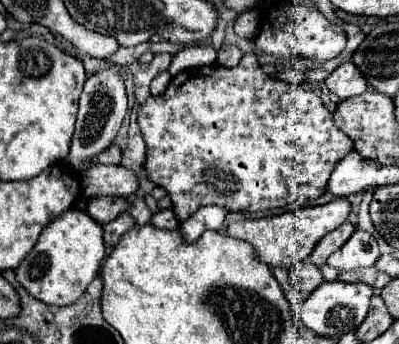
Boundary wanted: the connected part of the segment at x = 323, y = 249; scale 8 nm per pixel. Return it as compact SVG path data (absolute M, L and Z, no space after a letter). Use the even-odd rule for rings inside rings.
M345 221L341 227L337 227L335 231L327 233L327 235L317 243L315 253L311 253L309 261L311 261L313 265L323 265L331 253L335 253L337 249L343 247L343 243L351 237L353 231L355 231L355 225L349 223L349 221Z

